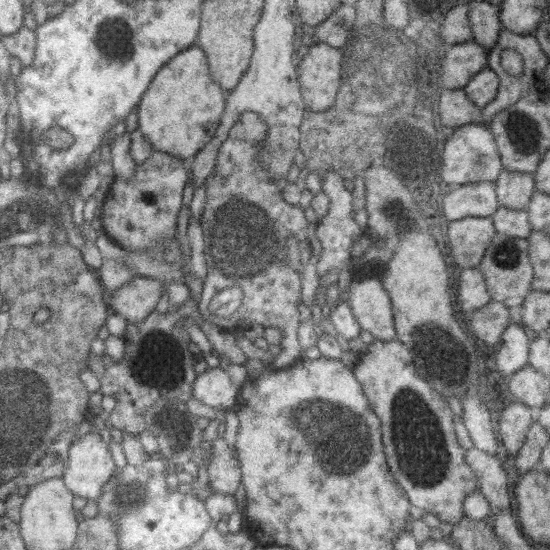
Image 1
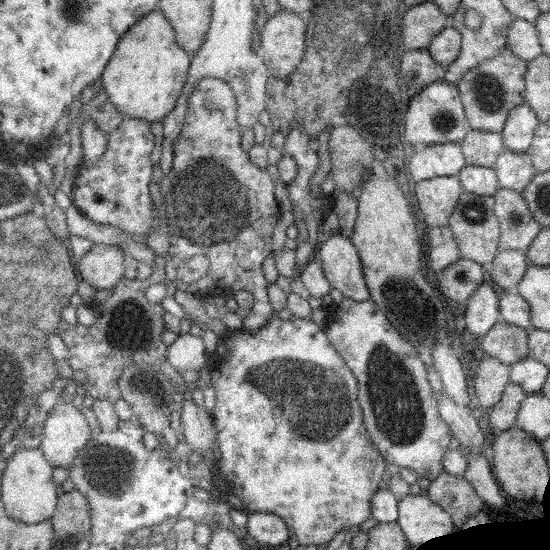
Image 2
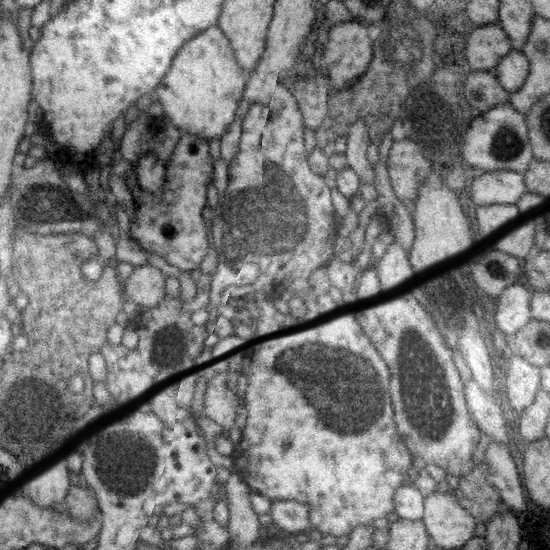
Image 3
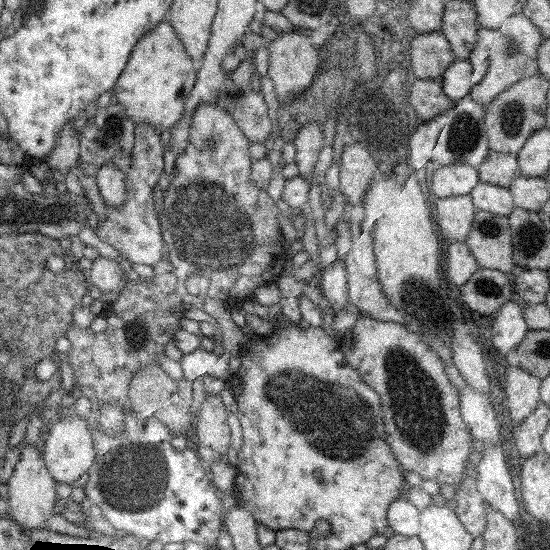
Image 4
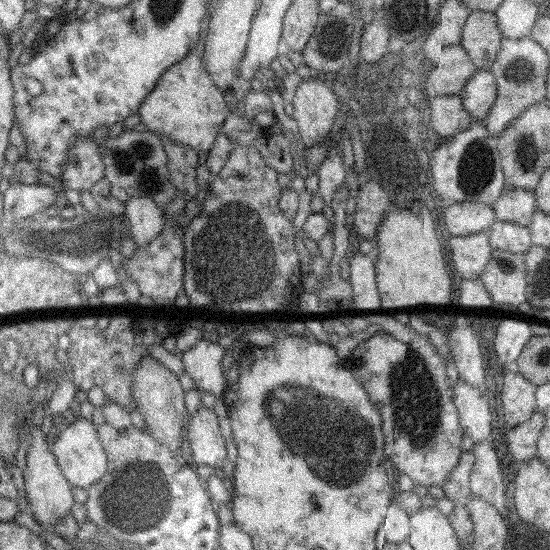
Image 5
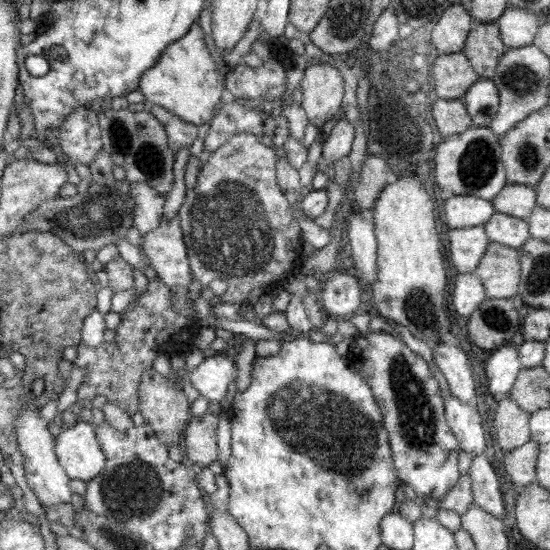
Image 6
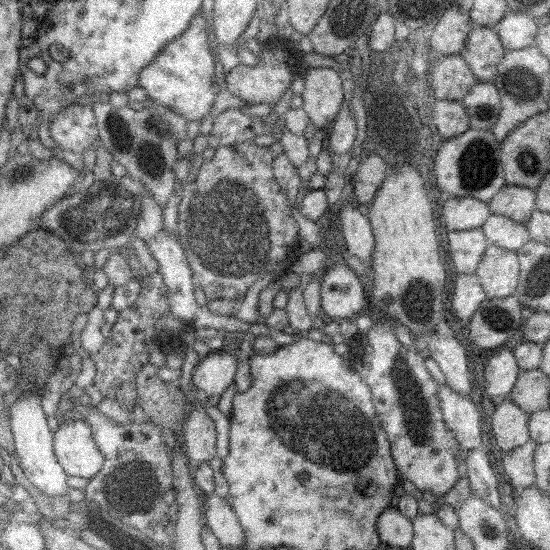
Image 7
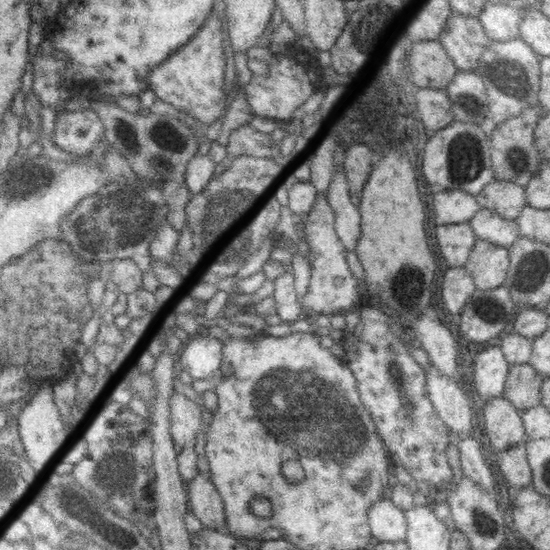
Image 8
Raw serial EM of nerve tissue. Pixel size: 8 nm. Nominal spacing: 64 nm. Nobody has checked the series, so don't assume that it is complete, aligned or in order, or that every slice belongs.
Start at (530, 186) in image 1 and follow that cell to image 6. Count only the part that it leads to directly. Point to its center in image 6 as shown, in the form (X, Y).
(516, 200)

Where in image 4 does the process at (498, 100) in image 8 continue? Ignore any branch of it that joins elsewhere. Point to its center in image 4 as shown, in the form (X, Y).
(513, 47)

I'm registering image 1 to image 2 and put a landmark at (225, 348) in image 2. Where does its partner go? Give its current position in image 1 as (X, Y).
(251, 381)

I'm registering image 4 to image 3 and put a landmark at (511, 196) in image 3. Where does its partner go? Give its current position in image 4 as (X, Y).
(467, 186)

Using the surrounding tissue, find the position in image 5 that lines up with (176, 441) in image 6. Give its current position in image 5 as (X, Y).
(176, 436)

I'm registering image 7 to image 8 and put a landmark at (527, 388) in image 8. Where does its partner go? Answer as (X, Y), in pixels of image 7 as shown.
(534, 393)

